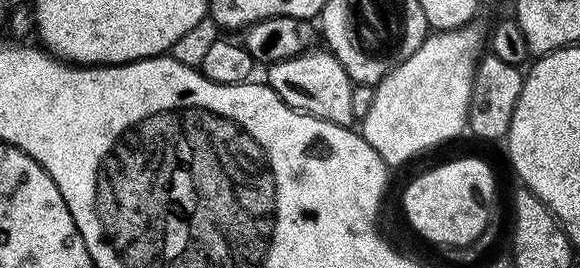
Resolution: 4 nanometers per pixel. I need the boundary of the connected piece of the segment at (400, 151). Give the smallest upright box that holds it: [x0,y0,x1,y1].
[362,24,486,167]

